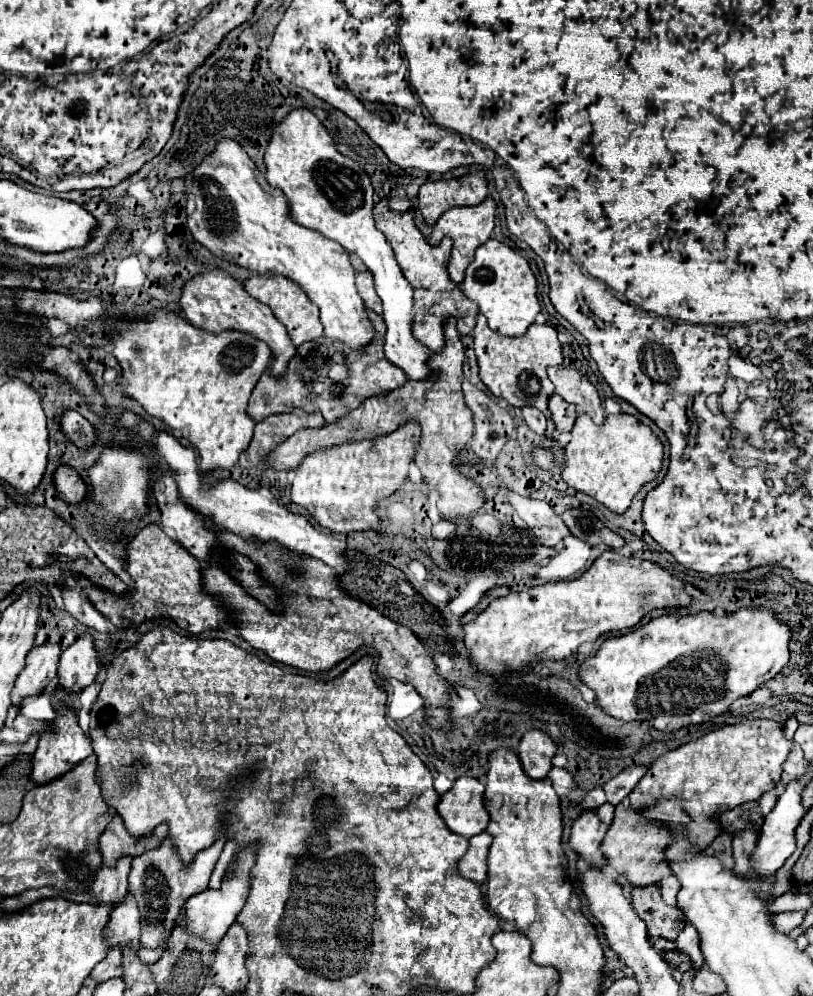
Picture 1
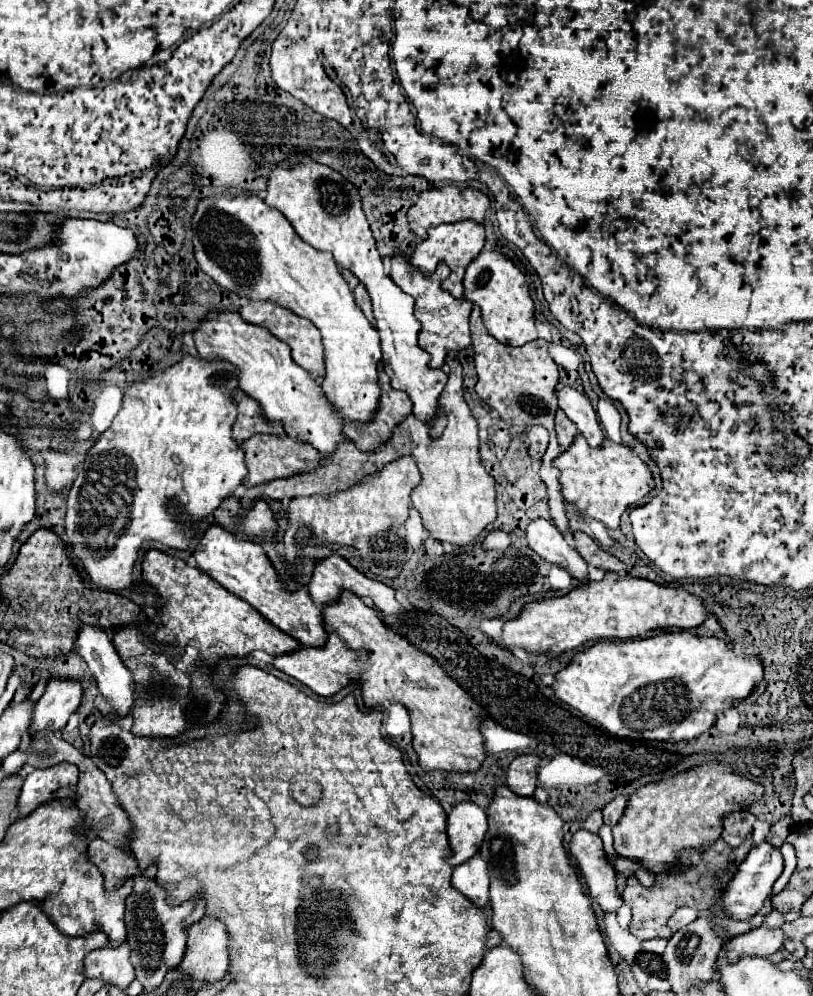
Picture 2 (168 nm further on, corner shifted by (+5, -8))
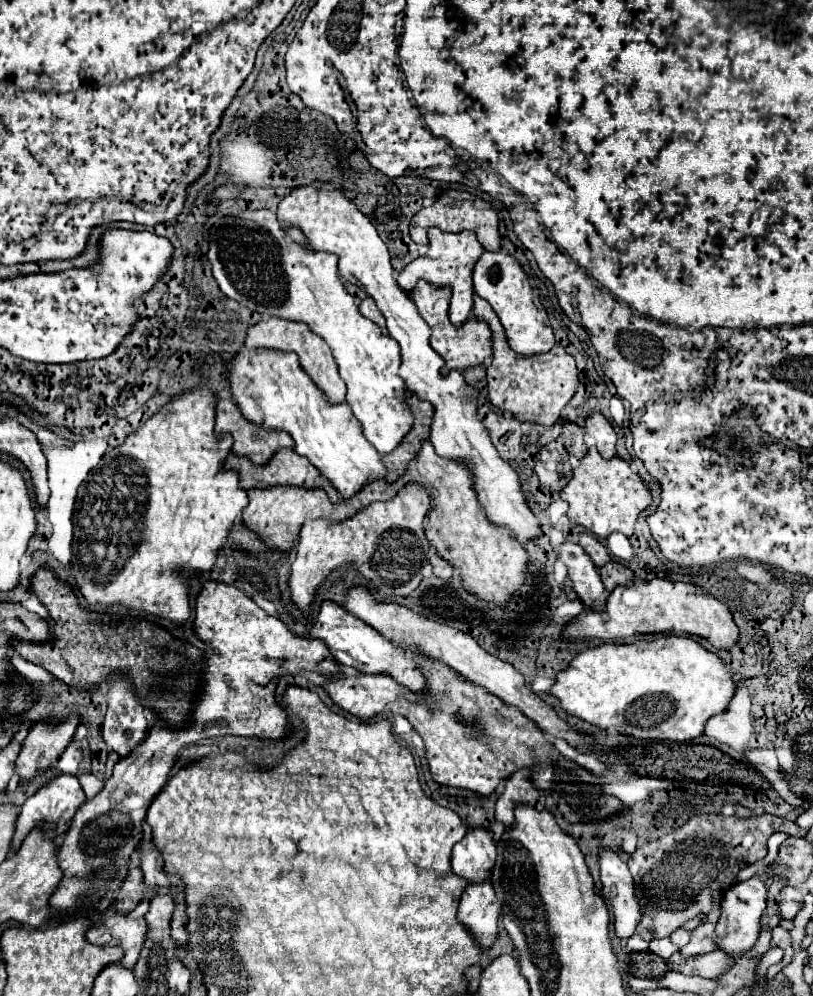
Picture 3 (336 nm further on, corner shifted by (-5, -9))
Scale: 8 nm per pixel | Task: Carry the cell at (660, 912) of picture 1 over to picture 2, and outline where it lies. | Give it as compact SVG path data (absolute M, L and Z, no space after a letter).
M751 834L745 838L745 842L739 848L731 848L723 838L717 838L707 848L697 850L681 850L679 858L673 862L667 872L661 876L655 874L655 886L645 888L639 884L637 878L627 878L627 886L623 890L623 900L631 906L633 918L629 932L637 936L639 940L651 940L651 938L671 938L671 930L667 928L667 920L673 916L673 912L679 906L691 906L691 908L713 908L719 898L723 896L723 890L727 888L729 880L735 876L739 864L747 858L749 850L753 848Z

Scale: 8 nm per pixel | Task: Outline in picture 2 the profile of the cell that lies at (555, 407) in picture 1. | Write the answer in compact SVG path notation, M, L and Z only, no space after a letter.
M561 410L555 416L555 434L557 434L559 446L563 446L563 448L569 448L577 436L577 426Z

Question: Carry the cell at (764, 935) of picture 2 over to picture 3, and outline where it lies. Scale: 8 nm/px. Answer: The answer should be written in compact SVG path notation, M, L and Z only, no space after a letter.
M713 951L713 953L691 957L691 959L683 959L679 953L675 953L669 959L669 967L683 975L699 975L699 977L707 977L707 979L719 979L725 971L729 971L737 963L737 959L739 959L739 955L731 957L723 951Z

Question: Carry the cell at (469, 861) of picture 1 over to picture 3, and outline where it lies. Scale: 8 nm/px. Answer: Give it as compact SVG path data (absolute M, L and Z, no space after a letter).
M491 881L469 883L459 901L459 921L475 935L483 949L489 949L497 937L499 901Z

